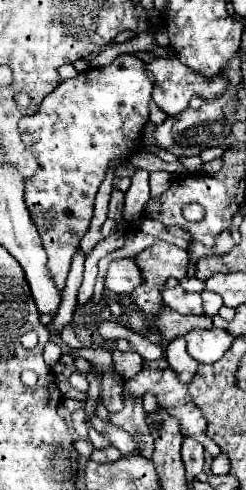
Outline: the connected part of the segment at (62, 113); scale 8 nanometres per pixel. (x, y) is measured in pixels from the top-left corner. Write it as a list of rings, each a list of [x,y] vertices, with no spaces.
[[[119,55],[107,67],[65,79],[43,99],[35,115],[19,121],[21,141],[39,163],[39,171],[25,179],[25,205],[37,225],[49,259],[47,269],[59,291],[65,287],[71,257],[89,229],[93,201],[109,163],[141,151],[151,91],[153,83],[147,79],[143,61],[135,55]]]

